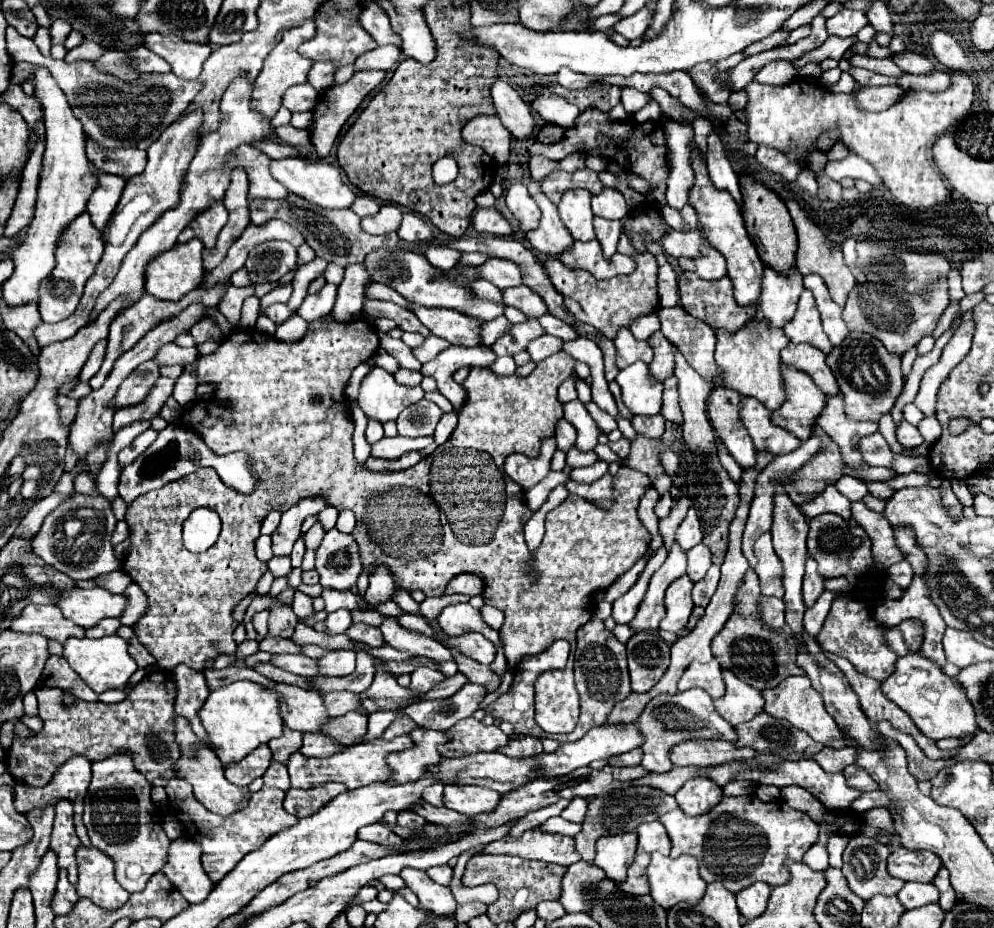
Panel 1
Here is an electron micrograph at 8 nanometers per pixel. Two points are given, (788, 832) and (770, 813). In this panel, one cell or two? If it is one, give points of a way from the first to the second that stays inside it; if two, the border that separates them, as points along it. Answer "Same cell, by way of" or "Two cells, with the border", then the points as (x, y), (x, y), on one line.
Same cell, by way of (780, 827)

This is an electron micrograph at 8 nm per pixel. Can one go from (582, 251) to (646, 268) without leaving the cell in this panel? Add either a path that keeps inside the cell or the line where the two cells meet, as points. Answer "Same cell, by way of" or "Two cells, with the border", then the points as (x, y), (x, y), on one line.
Two cells, with the border (593, 276), (597, 280), (603, 281), (615, 276), (621, 276), (621, 274), (631, 274), (635, 270), (637, 265), (633, 258), (616, 252)

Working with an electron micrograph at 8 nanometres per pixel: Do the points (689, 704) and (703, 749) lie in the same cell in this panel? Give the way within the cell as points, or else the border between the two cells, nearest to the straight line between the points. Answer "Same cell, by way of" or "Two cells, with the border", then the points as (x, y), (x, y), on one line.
Two cells, with the border (674, 767), (670, 759), (671, 748), (675, 746), (675, 744), (684, 742), (685, 740), (717, 739), (735, 743)

